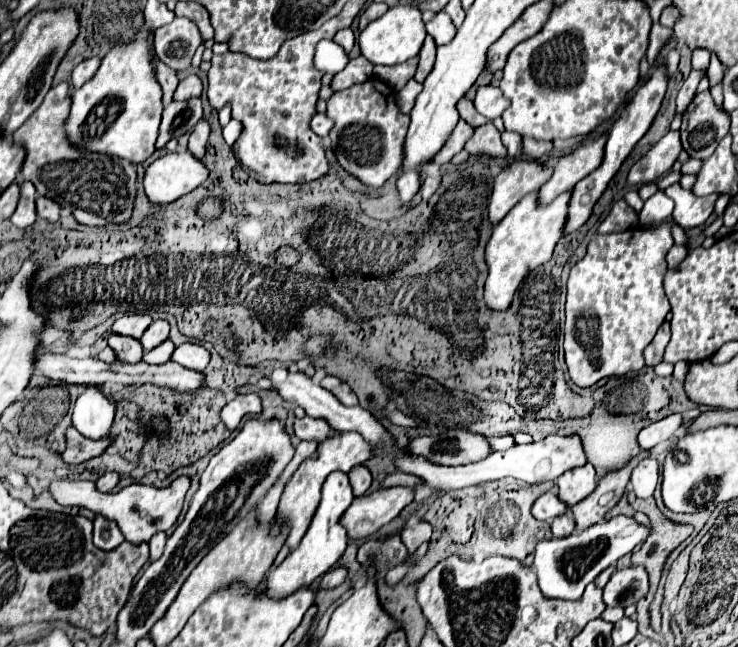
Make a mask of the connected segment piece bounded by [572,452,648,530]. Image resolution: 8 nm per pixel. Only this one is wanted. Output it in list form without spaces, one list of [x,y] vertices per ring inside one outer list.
[[[642,452],[640,456],[636,456],[628,466],[624,466],[624,470],[616,470],[606,474],[596,490],[584,498],[582,502],[578,502],[572,512],[574,512],[574,520],[576,520],[576,528],[578,530],[586,530],[590,526],[594,526],[596,522],[604,520],[604,514],[622,498],[626,484],[630,482],[630,474],[632,468],[636,466],[638,460],[642,460],[642,456],[646,456],[648,452]]]

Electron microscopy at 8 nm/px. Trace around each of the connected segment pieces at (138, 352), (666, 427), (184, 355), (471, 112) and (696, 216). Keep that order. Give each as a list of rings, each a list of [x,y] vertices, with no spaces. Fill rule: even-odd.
[[[108,336],[108,346],[114,350],[116,360],[120,362],[140,362],[142,360],[142,346],[138,340],[130,336]]]
[[[672,414],[672,416],[666,416],[646,428],[642,428],[638,434],[640,450],[650,450],[656,444],[666,442],[680,426],[682,426],[682,414]]]
[[[186,342],[186,344],[180,344],[174,354],[172,354],[172,360],[178,362],[180,366],[184,368],[190,368],[190,370],[196,370],[196,372],[202,372],[206,368],[206,364],[210,362],[210,352],[198,344],[192,344],[192,342]]]
[[[466,96],[458,102],[458,112],[460,112],[460,118],[470,122],[470,126],[474,126],[474,128],[488,122],[488,118],[482,118],[482,114],[478,114],[478,110],[474,110],[474,102]]]
[[[672,184],[664,190],[664,194],[668,198],[674,200],[674,212],[672,212],[672,220],[688,230],[688,228],[696,228],[696,226],[702,226],[708,216],[712,214],[714,210],[714,202],[718,198],[718,194],[710,194],[710,196],[694,196],[690,190],[684,190],[680,188],[680,184]]]

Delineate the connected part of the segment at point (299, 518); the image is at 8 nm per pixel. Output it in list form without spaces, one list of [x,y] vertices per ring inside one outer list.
[[[356,432],[336,434],[334,438],[328,438],[326,442],[320,442],[316,452],[300,464],[300,468],[294,472],[292,480],[286,484],[284,494],[280,498],[280,506],[278,506],[278,520],[276,520],[276,526],[274,526],[274,534],[280,530],[282,524],[288,524],[290,534],[286,538],[286,546],[290,550],[294,550],[300,544],[302,536],[306,534],[306,530],[310,526],[310,518],[314,516],[314,510],[318,508],[318,502],[320,502],[322,482],[328,478],[328,474],[334,472],[334,470],[340,470],[340,472],[348,474],[354,466],[366,464],[374,454],[376,452],[372,450],[372,446],[366,440],[362,440],[362,436],[356,434]]]

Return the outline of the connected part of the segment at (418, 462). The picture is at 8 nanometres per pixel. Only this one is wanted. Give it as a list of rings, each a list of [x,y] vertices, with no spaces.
[[[552,434],[552,436],[546,436],[544,440],[538,440],[538,442],[530,442],[530,444],[524,444],[524,446],[512,446],[508,450],[494,452],[488,458],[484,458],[482,462],[472,462],[472,464],[466,464],[466,466],[436,466],[436,464],[430,464],[426,458],[412,458],[410,454],[404,454],[402,450],[398,450],[394,454],[394,460],[396,460],[398,470],[420,476],[434,490],[448,492],[448,490],[454,490],[454,488],[466,488],[466,486],[498,480],[498,478],[504,478],[504,476],[512,476],[512,478],[522,480],[526,484],[556,480],[566,470],[584,466],[586,454],[582,450],[578,436]]]

